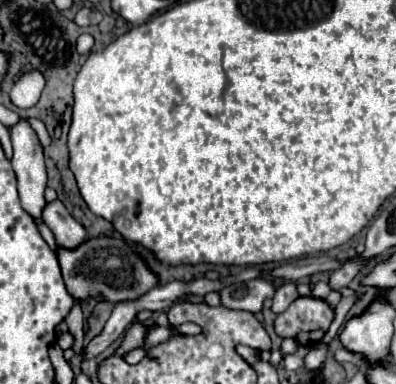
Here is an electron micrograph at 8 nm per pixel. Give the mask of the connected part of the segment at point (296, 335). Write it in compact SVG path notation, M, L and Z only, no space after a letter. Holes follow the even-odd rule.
M298 297L290 307L276 317L276 335L290 337L298 345L312 347L320 343L334 319L334 309L316 297ZM314 333L314 341L312 341Z

